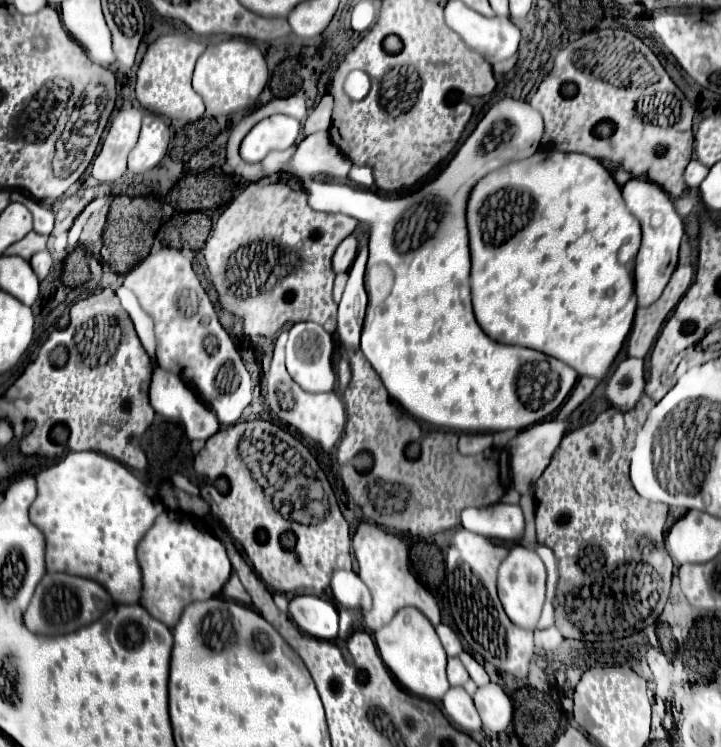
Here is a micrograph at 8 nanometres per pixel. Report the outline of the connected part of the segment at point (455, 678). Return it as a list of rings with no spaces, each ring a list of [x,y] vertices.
[[[449,658],[449,662],[447,662],[447,678],[449,678],[451,686],[465,686],[465,682],[469,680],[469,674],[467,674],[467,670],[461,664],[459,658]]]

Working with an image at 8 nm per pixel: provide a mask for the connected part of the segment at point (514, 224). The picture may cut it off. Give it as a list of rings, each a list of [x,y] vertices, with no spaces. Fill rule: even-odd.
[[[563,152],[507,164],[473,188],[467,226],[473,310],[483,332],[501,344],[517,344],[553,356],[575,368],[579,376],[607,380],[637,308],[633,272],[641,226],[625,208],[621,190],[605,166],[587,154]]]

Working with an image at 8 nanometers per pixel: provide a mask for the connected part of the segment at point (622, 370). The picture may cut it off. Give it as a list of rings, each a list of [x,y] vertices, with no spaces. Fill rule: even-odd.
[[[627,358],[609,376],[605,394],[615,408],[631,410],[643,396],[643,388],[645,388],[644,360]]]

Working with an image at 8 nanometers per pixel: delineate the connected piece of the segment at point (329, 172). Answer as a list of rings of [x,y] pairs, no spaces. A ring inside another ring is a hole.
[[[315,132],[307,136],[291,160],[291,168],[303,172],[305,176],[325,174],[331,178],[347,178],[351,160],[341,154],[341,150],[331,142],[329,132]]]

